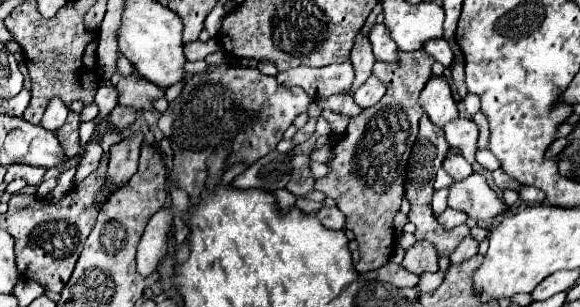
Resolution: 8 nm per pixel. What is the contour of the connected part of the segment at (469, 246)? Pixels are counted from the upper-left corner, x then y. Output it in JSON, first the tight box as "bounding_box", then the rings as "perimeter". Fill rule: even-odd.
{"bounding_box":[451,235,479,263],"perimeter":[[[471,235],[465,237],[461,241],[461,245],[455,249],[455,253],[451,255],[451,263],[463,263],[463,261],[471,259],[473,255],[477,255],[477,249],[479,249],[479,241],[473,239]]]}

